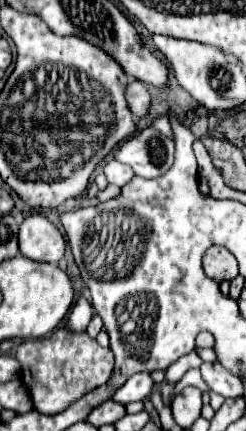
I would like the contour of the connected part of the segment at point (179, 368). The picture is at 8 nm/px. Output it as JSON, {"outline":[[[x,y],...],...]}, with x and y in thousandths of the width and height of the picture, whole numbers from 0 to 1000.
{"outline":[[[768,819],[768,824],[744,824],[736,833],[720,833],[687,856],[679,856],[679,884],[728,884],[744,870],[752,870],[752,861],[768,861],[776,852],[809,852],[825,838],[817,838],[817,828],[801,824],[801,819]]]}

